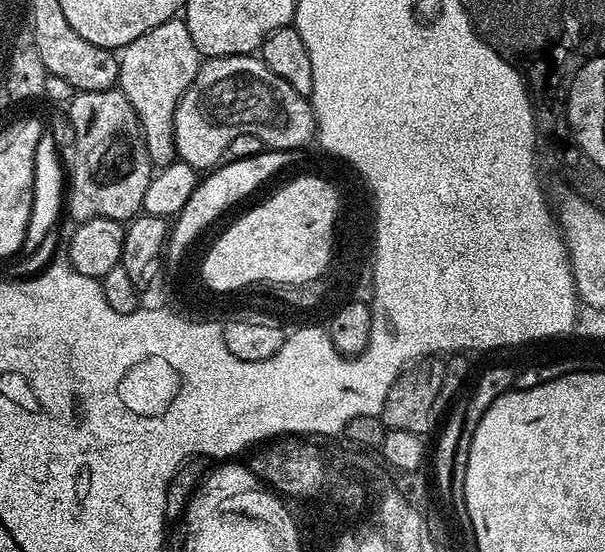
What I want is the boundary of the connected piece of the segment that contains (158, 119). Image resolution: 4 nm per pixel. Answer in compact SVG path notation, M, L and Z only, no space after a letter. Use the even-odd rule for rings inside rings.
M175 17L166 24L158 24L158 28L150 28L150 32L138 36L138 40L119 51L118 57L118 86L124 91L138 116L148 160L156 168L169 166L176 158L174 112L186 88L194 80L194 76L198 76L202 61L200 49L194 44L187 24Z

